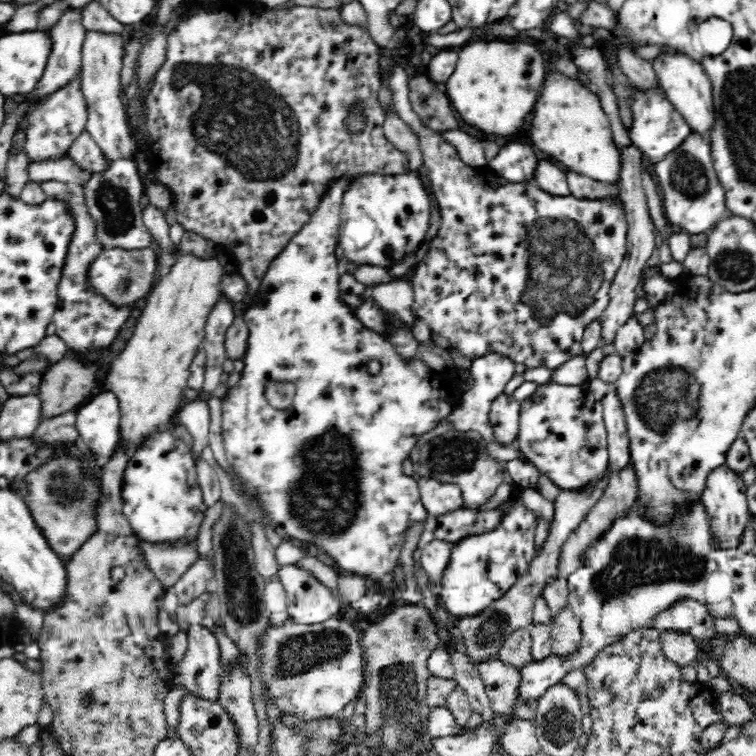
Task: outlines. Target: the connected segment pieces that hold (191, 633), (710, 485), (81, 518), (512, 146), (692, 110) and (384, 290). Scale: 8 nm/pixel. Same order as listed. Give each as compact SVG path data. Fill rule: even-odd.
M198 622L186 624L186 636L188 638L188 652L186 656L172 669L175 671L174 682L183 686L190 694L206 700L218 699L220 688L220 650L218 640L212 629L201 626Z
M725 464L712 471L701 496L705 515L709 519L709 533L713 537L714 548L724 552L735 551L743 543L752 517L746 502L746 488L742 477L728 469Z
M76 459L56 460L30 476L30 494L23 496L36 523L44 528L52 549L67 558L71 558L96 531L97 514L94 515L94 508L99 508L100 504L97 490L93 490L89 482L85 482L79 469L80 462L76 462Z
M520 139L501 142L496 157L488 165L501 178L513 183L534 183L540 164L535 149L520 144Z
M675 52L674 54L660 53L651 61L660 88L666 93L668 101L684 117L692 134L704 142L711 142L711 130L715 126L716 108L710 77L704 68L690 56Z
M396 279L374 285L368 291L374 303L388 316L412 328L416 317L412 311L413 292L406 279Z

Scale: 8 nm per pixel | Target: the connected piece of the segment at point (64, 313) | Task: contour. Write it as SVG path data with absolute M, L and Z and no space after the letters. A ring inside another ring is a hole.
M42 180L36 182L46 193L46 197L58 197L67 199L67 203L74 208L74 215L78 230L75 232L74 239L71 240L70 248L67 254L67 264L64 268L63 278L59 282L57 295L59 296L59 305L53 316L53 322L56 325L55 334L57 334L66 344L69 352L76 353L82 350L94 350L94 348L106 348L122 328L122 322L130 314L129 308L115 308L108 300L102 298L98 293L92 291L90 283L86 281L86 268L88 264L100 254L102 245L96 239L94 231L94 221L88 214L88 207L84 203L82 195L76 195L68 188L65 182L58 180Z

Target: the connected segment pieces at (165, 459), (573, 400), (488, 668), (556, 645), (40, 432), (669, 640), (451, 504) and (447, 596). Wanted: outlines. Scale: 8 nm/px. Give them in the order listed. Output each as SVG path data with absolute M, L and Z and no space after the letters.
M168 431L157 432L150 436L147 442L129 458L121 492L123 514L128 518L133 532L142 543L164 547L175 547L176 544L189 544L190 547L194 547L197 544L198 530L209 507L204 503L194 460L191 447L186 441Z
M548 382L520 402L518 442L527 460L532 461L546 478L550 478L562 491L583 491L602 482L609 468L607 428L603 417L603 404L596 399L586 385L570 386Z
M488 658L482 662L471 662L486 685L490 704L495 712L504 717L506 726L518 718L516 714L519 700L521 672L514 666L498 658Z
M563 608L549 624L552 633L552 651L567 659L580 650L582 644L581 620L569 609Z
M68 410L68 412L62 412L58 416L43 418L31 437L36 442L78 440L79 434L74 412L75 410Z
M663 630L659 635L666 657L679 666L696 665L702 658L701 648L693 636L677 630Z
M423 478L417 481L417 485L420 500L429 515L442 515L465 508L462 491L456 484Z
M514 495L516 508L496 532L472 536L454 544L451 559L441 580L440 605L451 615L476 616L502 598L528 572L536 555L537 516Z

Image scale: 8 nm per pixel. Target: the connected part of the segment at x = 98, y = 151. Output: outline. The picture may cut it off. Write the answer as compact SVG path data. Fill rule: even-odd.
M86 130L72 143L68 155L81 172L86 172L91 176L92 174L106 171L112 164L112 161L108 159L107 153L98 146L98 143Z

